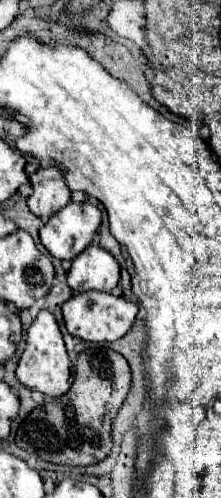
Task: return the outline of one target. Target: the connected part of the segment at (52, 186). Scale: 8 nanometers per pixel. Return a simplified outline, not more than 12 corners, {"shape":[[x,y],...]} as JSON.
{"shape":[[58,166],[30,176],[28,208],[44,222],[70,202]]}

